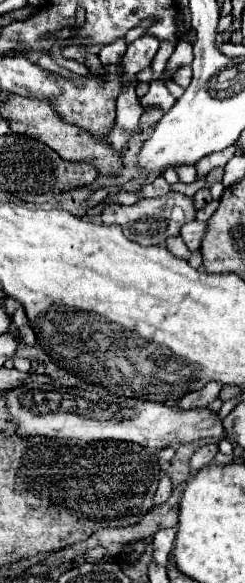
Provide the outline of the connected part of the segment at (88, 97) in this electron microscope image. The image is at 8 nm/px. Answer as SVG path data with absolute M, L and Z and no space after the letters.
M55 75L55 77L63 89L63 95L59 99L55 99L55 103L53 103L53 109L59 113L59 117L65 119L67 123L87 129L95 137L107 137L107 133L111 131L111 127L115 123L115 99L117 99L119 91L123 89L123 81L109 81L105 77L103 83L97 83L95 79L85 77L87 83L81 89L81 87L75 87L73 81L69 81L69 79L63 79L59 75Z

